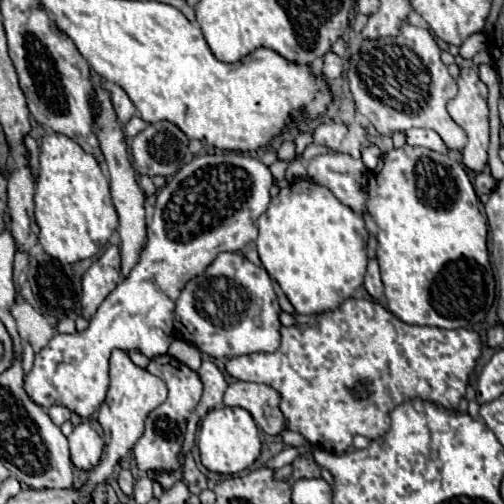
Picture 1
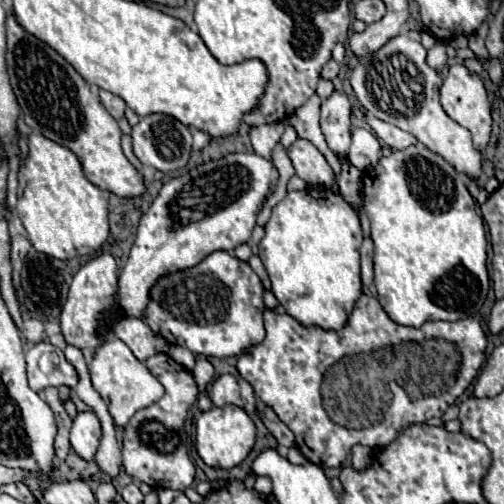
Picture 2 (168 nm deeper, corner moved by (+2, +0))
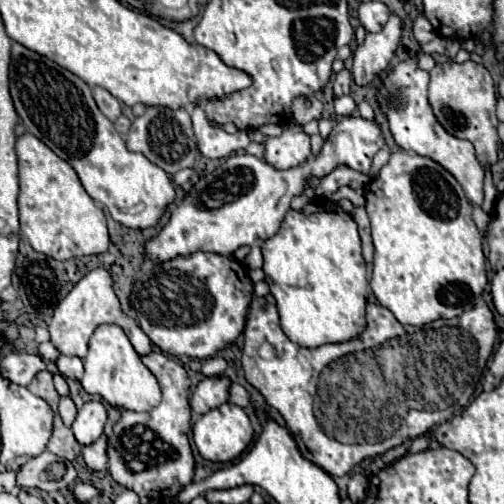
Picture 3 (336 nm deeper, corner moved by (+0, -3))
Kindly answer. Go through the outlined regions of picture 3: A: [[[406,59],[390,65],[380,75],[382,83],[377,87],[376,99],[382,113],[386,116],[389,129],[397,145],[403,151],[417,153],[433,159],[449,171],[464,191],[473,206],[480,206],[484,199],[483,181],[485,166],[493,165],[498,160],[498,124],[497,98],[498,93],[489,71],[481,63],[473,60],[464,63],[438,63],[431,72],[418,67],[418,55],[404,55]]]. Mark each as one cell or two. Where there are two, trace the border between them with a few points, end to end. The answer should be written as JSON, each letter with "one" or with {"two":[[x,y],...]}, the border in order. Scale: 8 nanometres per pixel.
{"A":{"two":[[430,72],[430,109],[449,132],[465,138],[473,146],[475,157],[484,166]]}}

